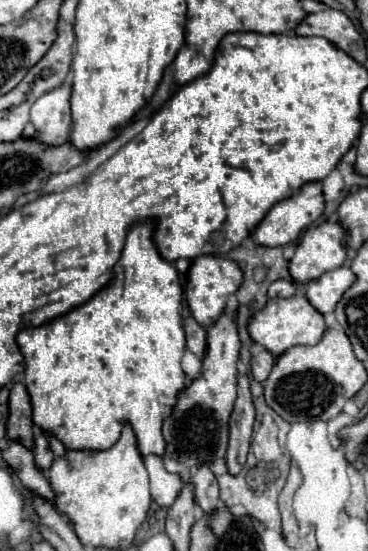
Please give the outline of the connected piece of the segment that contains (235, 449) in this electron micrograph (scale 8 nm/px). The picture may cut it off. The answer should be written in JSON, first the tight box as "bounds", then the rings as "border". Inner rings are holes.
{"bounds":[226,378,254,476],"border":[[[238,378],[238,398],[234,404],[234,412],[230,418],[230,446],[226,454],[226,466],[232,476],[236,476],[248,456],[250,450],[250,434],[254,426],[254,404],[248,388],[248,378]]]}

